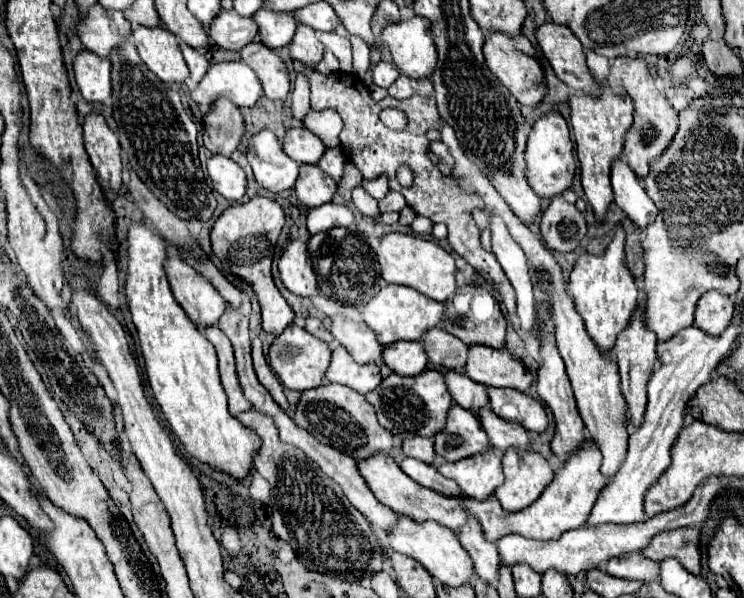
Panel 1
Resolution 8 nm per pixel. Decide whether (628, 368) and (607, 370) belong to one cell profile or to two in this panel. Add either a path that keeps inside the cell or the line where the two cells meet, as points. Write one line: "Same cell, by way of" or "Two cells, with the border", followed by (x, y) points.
Two cells, with the border (611, 355), (615, 358), (618, 367), (621, 393), (628, 405), (629, 427), (631, 429)

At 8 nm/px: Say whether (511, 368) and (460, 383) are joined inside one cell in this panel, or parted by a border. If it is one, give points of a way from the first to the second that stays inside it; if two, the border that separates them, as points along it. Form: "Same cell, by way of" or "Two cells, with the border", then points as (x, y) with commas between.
Two cells, with the border (464, 370), (469, 379), (472, 379), (473, 381), (476, 381), (477, 383), (481, 383), (481, 385), (486, 386)

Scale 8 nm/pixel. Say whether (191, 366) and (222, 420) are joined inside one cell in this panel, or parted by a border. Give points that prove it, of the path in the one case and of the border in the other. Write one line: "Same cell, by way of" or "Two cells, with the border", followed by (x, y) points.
Same cell, by way of (212, 409)

